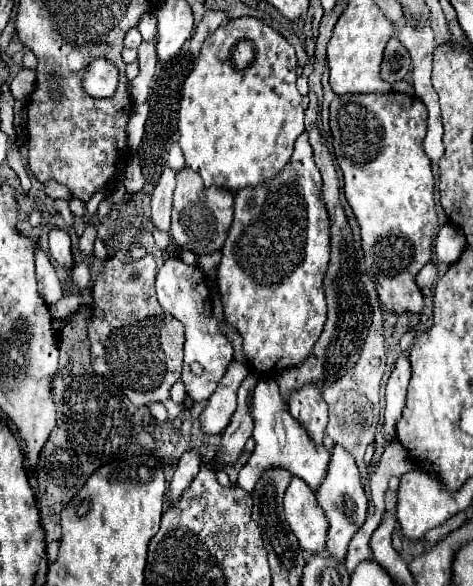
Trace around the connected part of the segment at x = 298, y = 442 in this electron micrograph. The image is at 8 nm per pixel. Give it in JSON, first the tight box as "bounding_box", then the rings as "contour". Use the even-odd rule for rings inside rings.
{"bounding_box":[237,378,329,492],"contour":[[[273,378],[259,380],[253,400],[251,400],[251,416],[255,420],[255,428],[253,428],[255,450],[249,456],[247,464],[241,468],[237,486],[241,486],[245,492],[251,492],[265,470],[283,468],[283,470],[289,470],[293,476],[305,480],[313,490],[317,490],[325,472],[327,472],[329,452],[323,444],[315,444],[309,438],[307,430],[301,428],[301,422],[297,422],[289,414],[289,406],[285,404],[285,400],[279,392],[279,386]]]}

